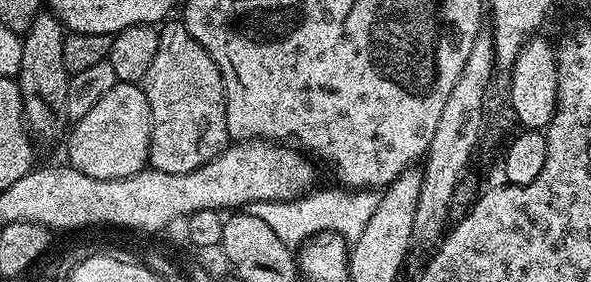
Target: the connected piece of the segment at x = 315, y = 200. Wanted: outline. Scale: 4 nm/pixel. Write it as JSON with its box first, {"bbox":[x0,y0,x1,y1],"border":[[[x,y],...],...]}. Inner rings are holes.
{"bbox":[244,188,379,248],"border":[[[321,188],[303,194],[300,198],[280,200],[279,202],[252,202],[244,210],[264,220],[276,235],[291,248],[301,247],[302,243],[313,238],[316,234],[332,232],[347,240],[356,240],[360,232],[364,232],[368,220],[376,216],[376,204],[379,195],[372,190],[352,190],[349,188],[333,188],[334,190],[321,190]]]}

